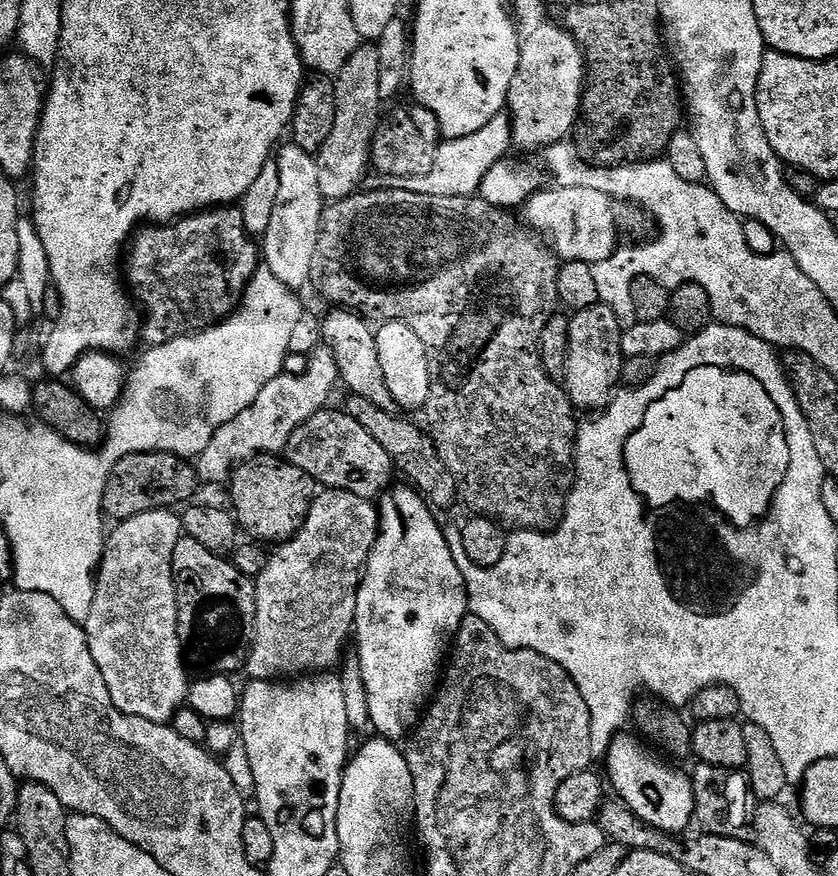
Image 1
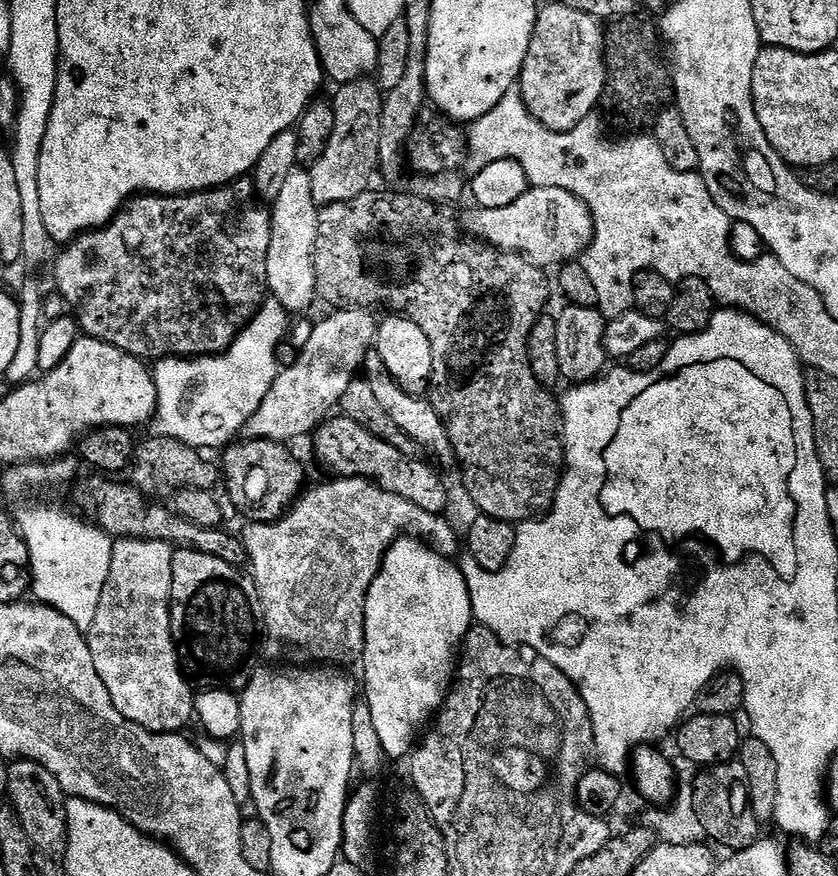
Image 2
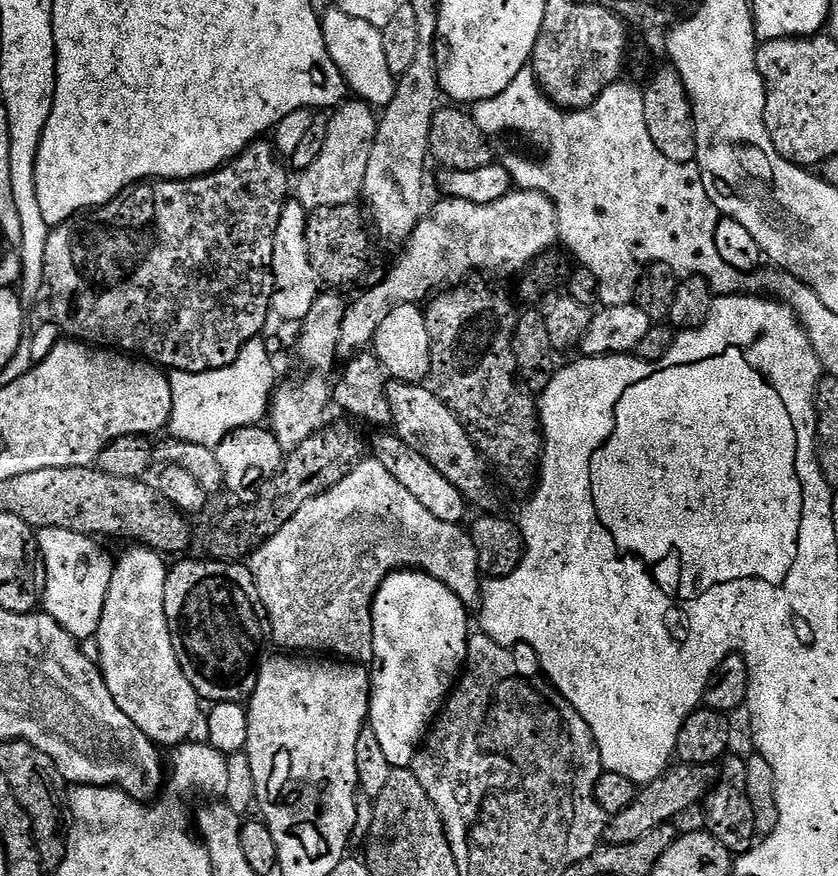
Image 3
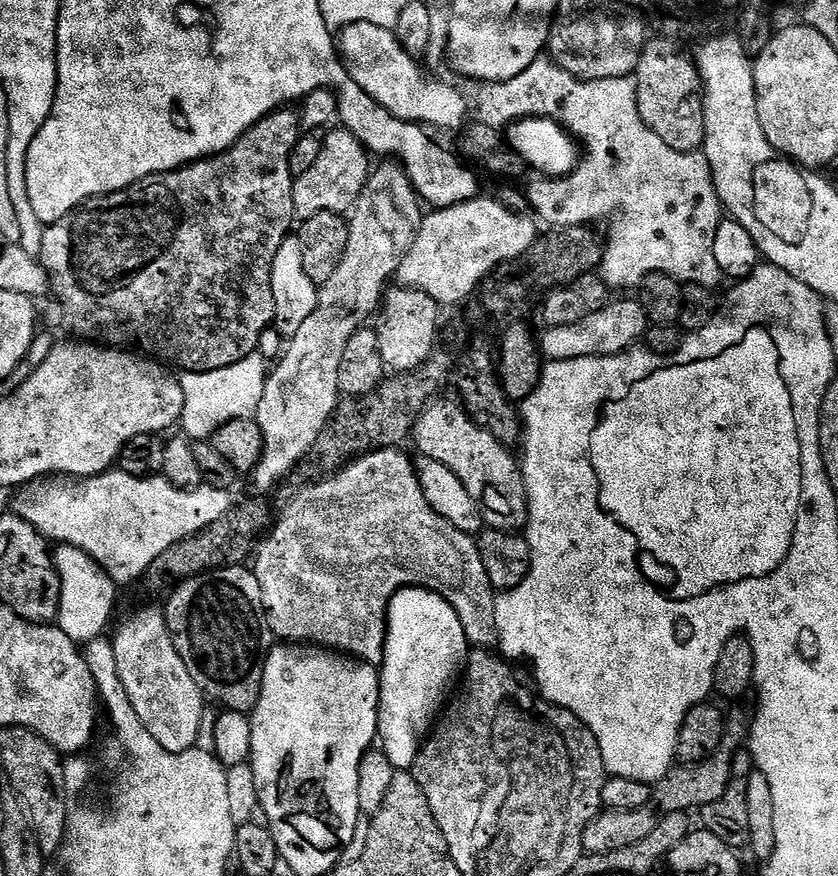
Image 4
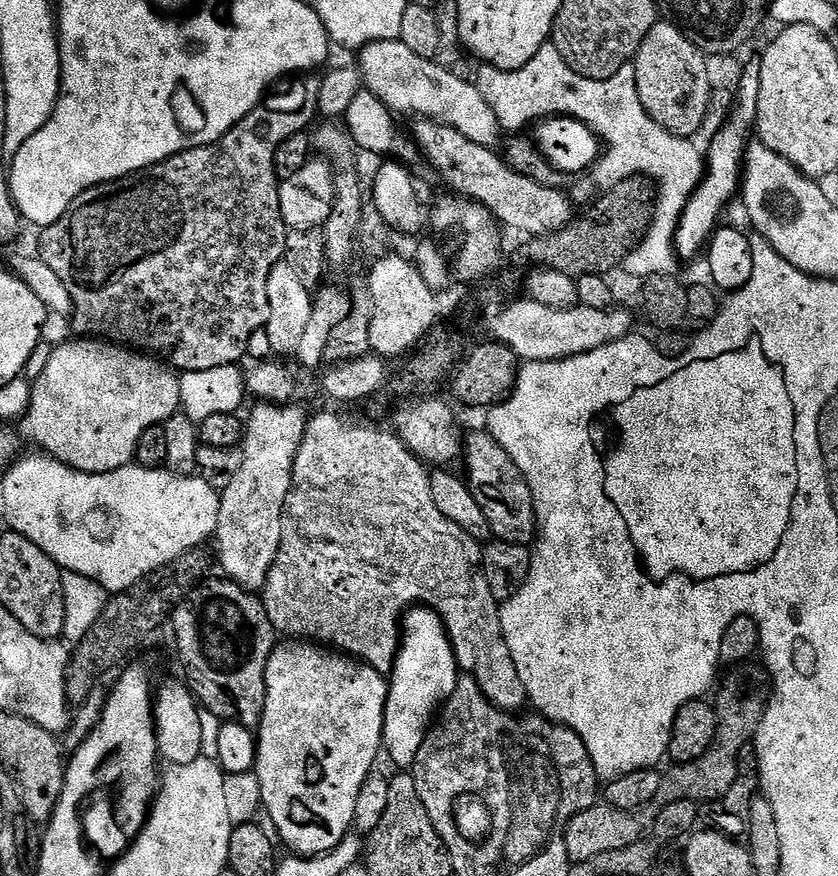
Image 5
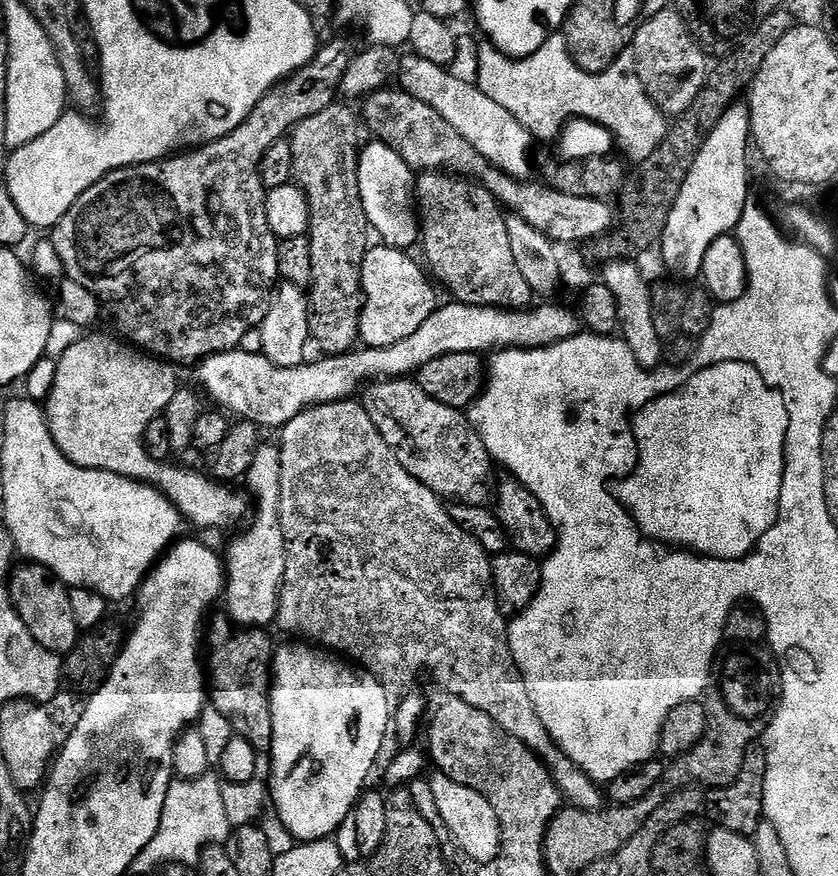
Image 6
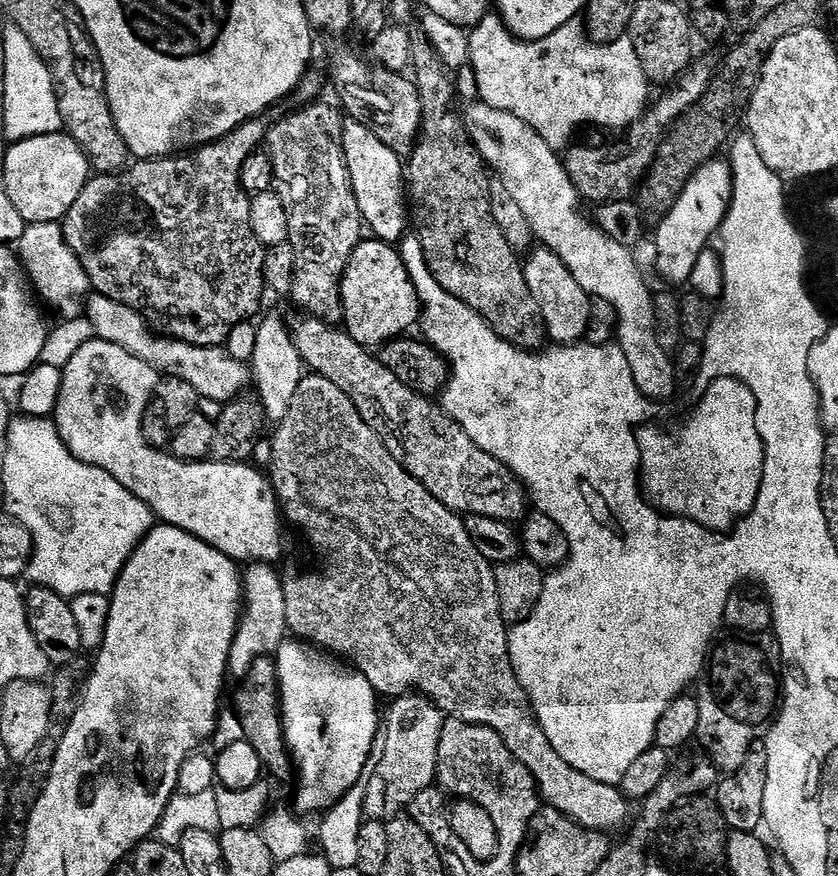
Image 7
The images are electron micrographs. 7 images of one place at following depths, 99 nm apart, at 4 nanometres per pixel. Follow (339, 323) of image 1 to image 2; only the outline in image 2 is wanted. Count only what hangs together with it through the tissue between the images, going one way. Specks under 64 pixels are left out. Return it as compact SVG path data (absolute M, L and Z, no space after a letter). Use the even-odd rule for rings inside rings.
M375 350L368 351L364 358L362 378L370 382L370 390L376 396L378 403L386 410L386 415L416 443L417 449L425 448L429 452L427 455L437 465L457 463L456 451L452 449L452 439L446 430L444 419L438 414L438 410L434 410L431 399L415 396L402 390L402 386L398 386L390 370L386 370L386 362L382 362L382 354L378 354Z

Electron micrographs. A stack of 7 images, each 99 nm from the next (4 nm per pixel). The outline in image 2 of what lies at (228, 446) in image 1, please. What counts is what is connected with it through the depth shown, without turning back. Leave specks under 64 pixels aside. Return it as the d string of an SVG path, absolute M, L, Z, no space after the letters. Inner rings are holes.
M342 308L329 313L325 320L313 326L294 366L279 369L270 394L266 394L262 406L246 422L244 440L273 440L287 445L292 442L288 440L296 440L307 432L315 433L333 415L342 394L346 394L346 386L357 379L366 354L375 345L378 316L370 308Z

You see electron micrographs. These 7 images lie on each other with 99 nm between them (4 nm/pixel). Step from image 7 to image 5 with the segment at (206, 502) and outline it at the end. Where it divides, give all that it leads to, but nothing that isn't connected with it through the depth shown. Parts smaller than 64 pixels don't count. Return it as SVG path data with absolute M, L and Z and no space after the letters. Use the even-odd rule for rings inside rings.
M73 338L67 340L65 344L57 344L53 347L50 354L50 362L46 362L46 370L32 384L32 397L28 402L28 408L24 411L18 427L20 432L32 444L37 444L37 449L43 450L47 455L54 456L64 464L70 465L74 470L79 472L89 472L90 474L102 474L103 472L113 472L119 468L127 468L133 463L138 438L142 438L142 430L146 430L155 424L163 425L180 408L180 376L169 365L145 354L139 350L123 345L114 344L107 340L99 338Z

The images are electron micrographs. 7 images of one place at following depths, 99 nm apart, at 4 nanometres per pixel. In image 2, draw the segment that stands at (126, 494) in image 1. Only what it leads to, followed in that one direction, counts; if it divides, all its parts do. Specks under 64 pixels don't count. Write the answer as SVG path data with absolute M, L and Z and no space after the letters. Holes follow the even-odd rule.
M149 435L149 440L141 439L136 445L136 453L132 459L130 482L143 496L156 502L164 502L175 497L176 493L193 488L194 490L213 491L222 480L222 472L207 460L205 453L199 448L192 448L178 438Z

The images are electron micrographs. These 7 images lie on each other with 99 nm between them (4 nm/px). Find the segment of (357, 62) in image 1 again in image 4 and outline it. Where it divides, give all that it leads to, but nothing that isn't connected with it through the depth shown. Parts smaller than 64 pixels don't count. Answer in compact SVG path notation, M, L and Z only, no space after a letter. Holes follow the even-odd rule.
M336 126L325 131L322 154L318 154L318 162L314 162L314 166L310 166L306 174L295 177L292 185L294 210L297 217L307 218L323 212L344 214L352 209L370 175L368 159L370 159L368 149L347 129Z

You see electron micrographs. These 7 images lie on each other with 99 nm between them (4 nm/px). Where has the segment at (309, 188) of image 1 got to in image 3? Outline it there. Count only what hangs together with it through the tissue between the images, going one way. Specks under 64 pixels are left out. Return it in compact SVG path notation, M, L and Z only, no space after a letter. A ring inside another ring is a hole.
M299 202L285 204L278 230L274 234L272 277L276 280L276 293L272 296L272 312L284 320L303 322L306 314L310 314L310 306L314 306L318 295L316 272L312 268L308 253L309 215L308 209L302 207Z

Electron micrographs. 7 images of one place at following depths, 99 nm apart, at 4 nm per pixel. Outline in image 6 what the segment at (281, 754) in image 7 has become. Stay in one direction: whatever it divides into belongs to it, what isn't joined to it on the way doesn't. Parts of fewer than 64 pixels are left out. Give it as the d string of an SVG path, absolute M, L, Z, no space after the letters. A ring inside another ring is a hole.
M227 615L213 619L206 636L206 696L211 706L230 722L239 739L250 742L258 754L272 750L272 669L274 643L267 631L241 627L232 633L234 624Z

